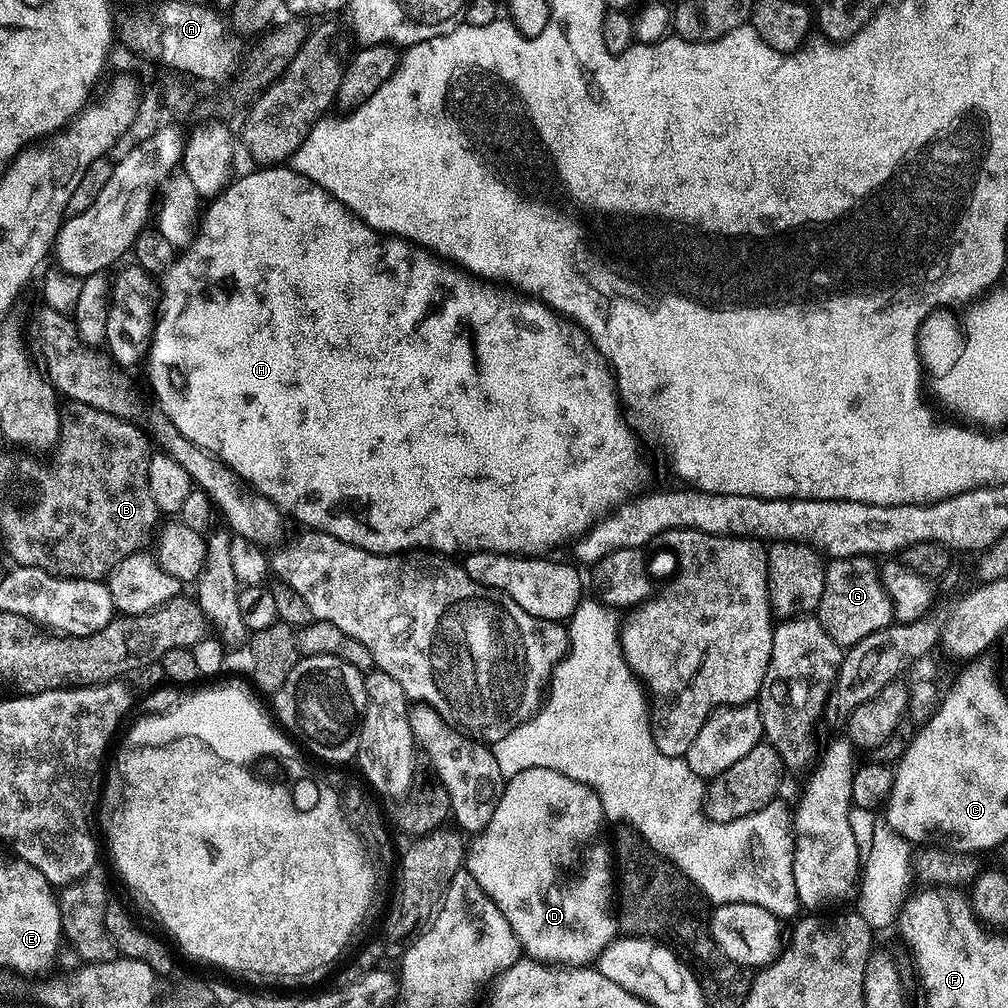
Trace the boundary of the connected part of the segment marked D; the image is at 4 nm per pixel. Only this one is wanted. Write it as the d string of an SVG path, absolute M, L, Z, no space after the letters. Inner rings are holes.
M531 768L522 770L511 777L504 785L498 806L494 810L494 818L475 837L476 840L466 848L466 870L482 886L484 893L498 906L498 910L510 922L510 930L520 940L520 947L531 959L543 960L545 964L557 966L588 966L599 961L602 950L618 936L618 920L614 915L614 857L610 851L609 841L604 840L606 821L602 802L598 794L582 782L574 782L574 778L566 778L566 774L558 774L558 770L549 768Z

